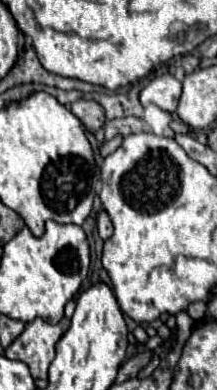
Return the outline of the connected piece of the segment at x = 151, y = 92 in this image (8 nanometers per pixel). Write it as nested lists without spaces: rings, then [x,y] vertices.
[[[164,73],[160,77],[154,77],[142,91],[140,91],[140,101],[142,105],[158,105],[162,111],[168,111],[168,113],[174,113],[176,107],[178,107],[178,99],[182,95],[182,83],[170,75],[170,73]]]

